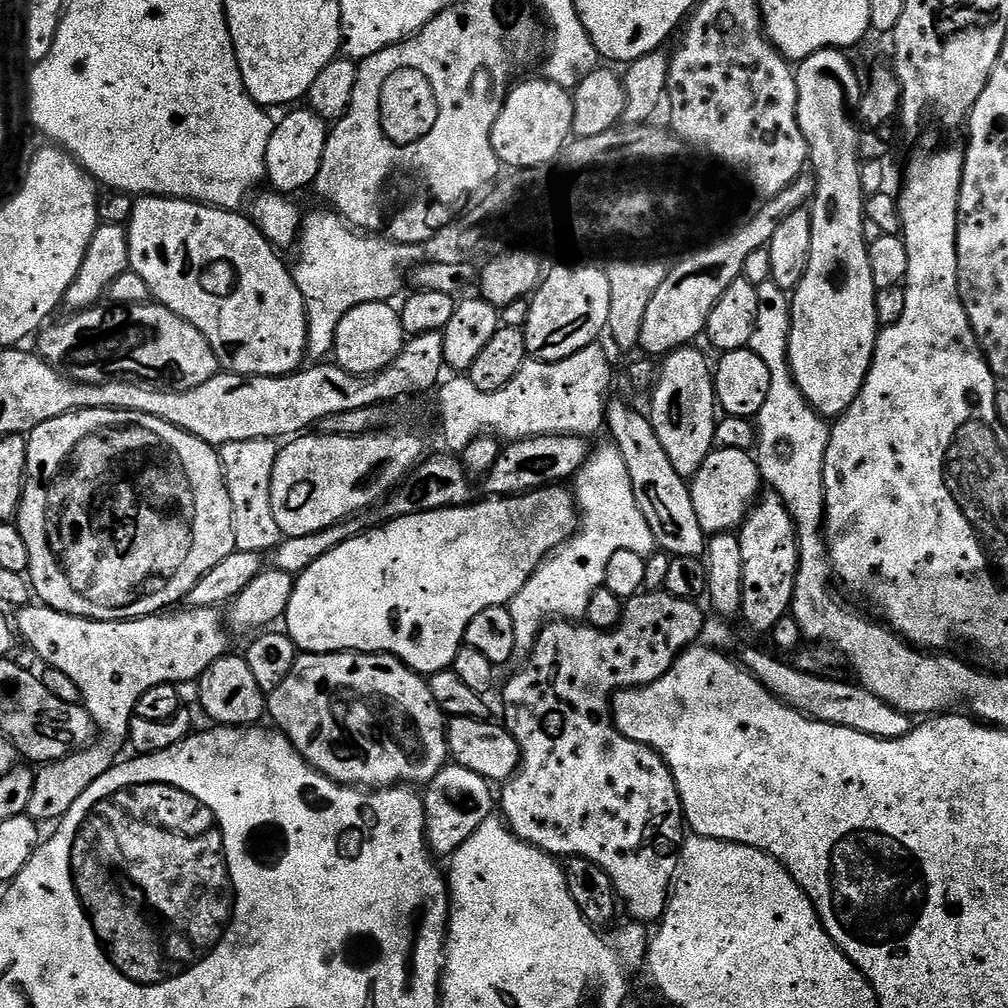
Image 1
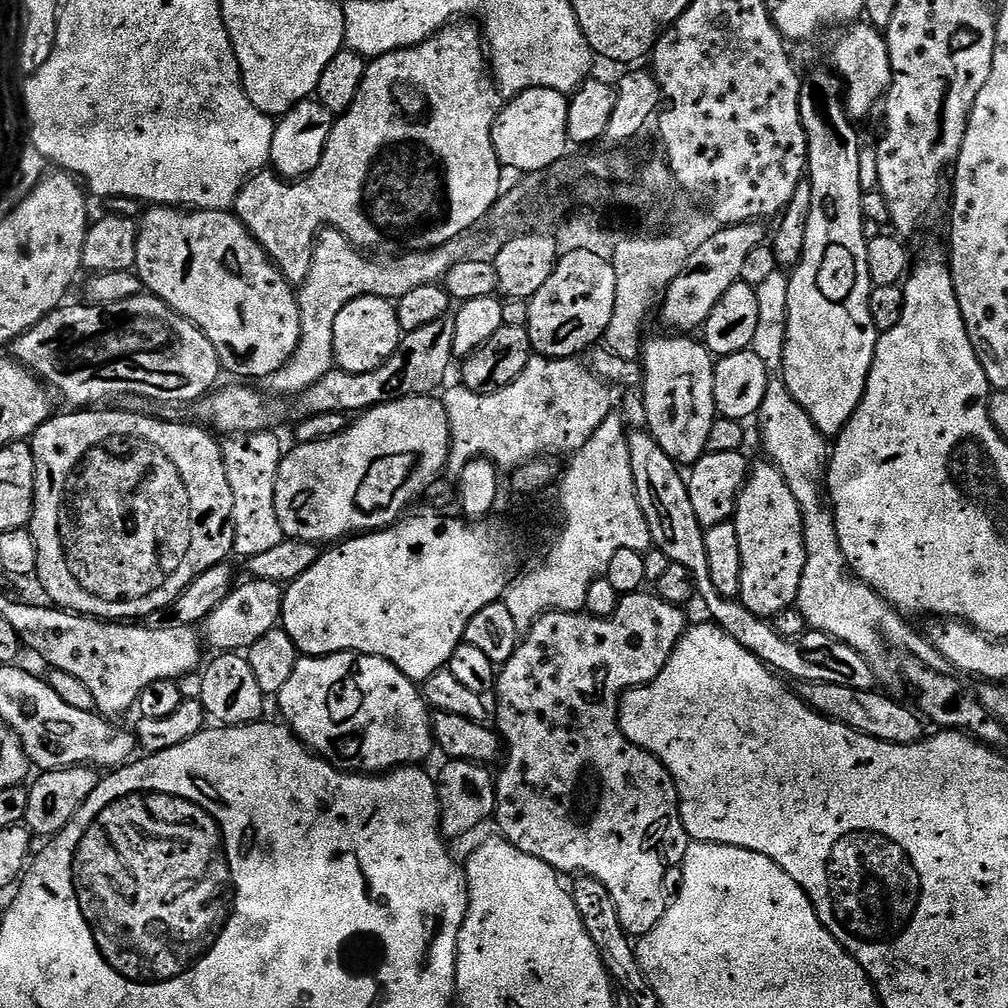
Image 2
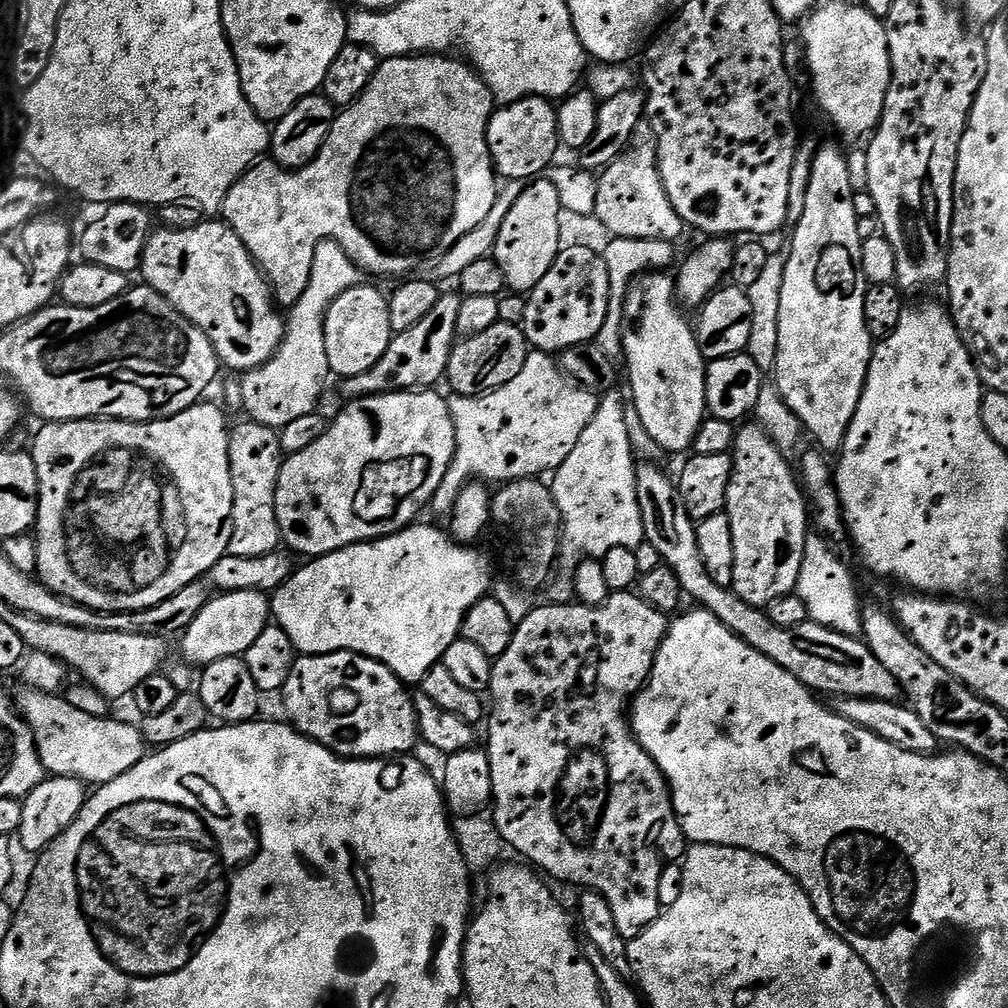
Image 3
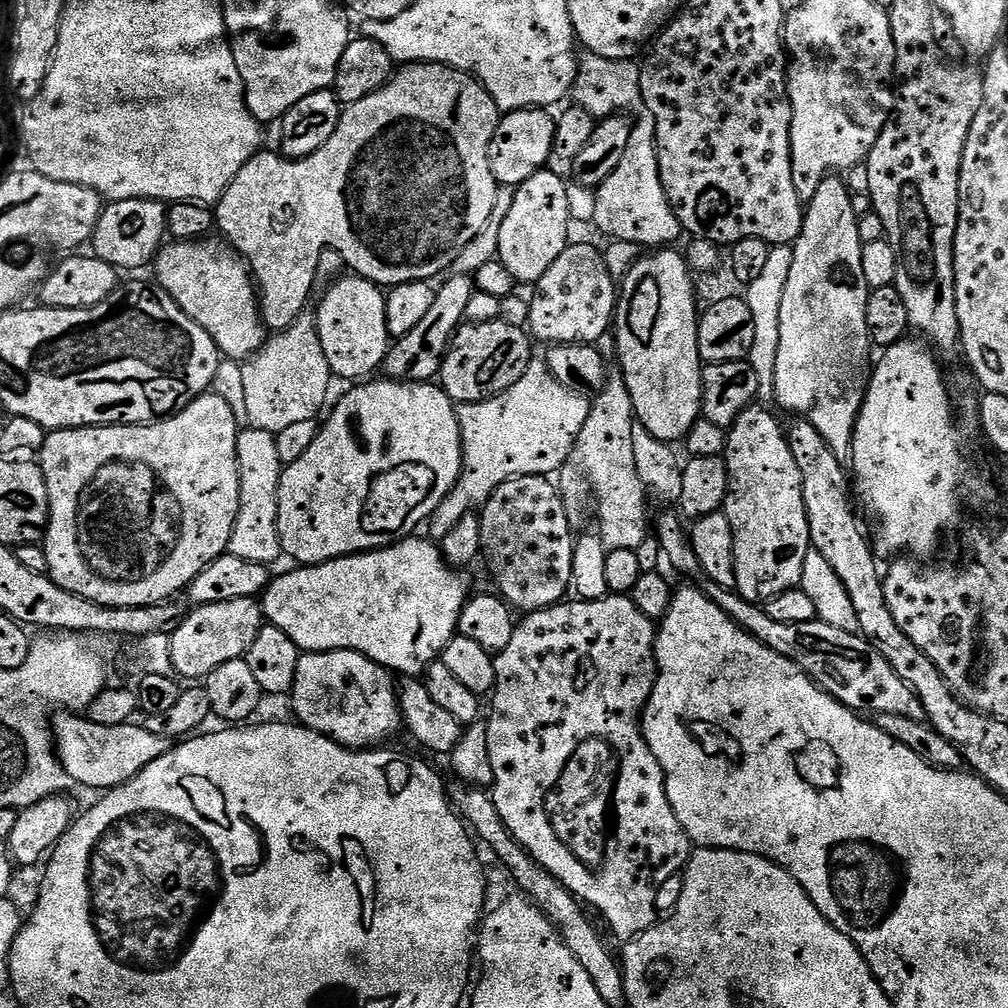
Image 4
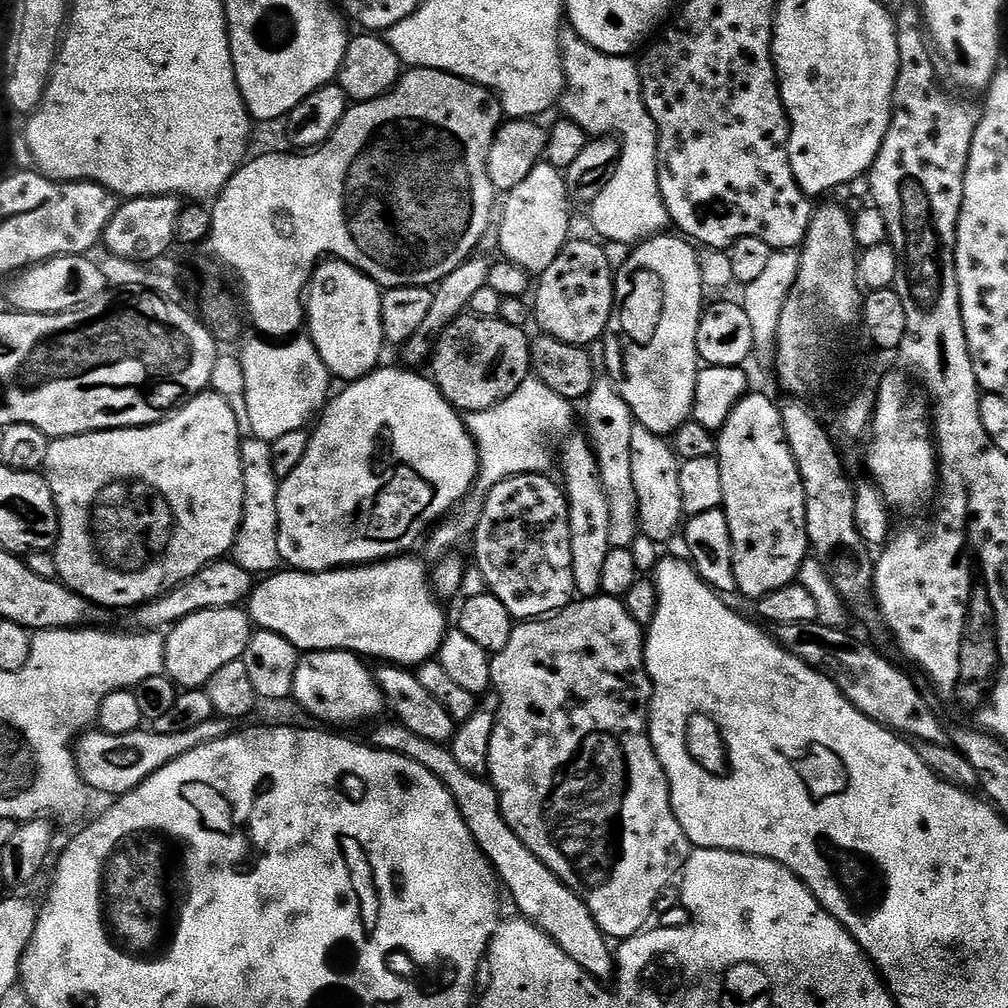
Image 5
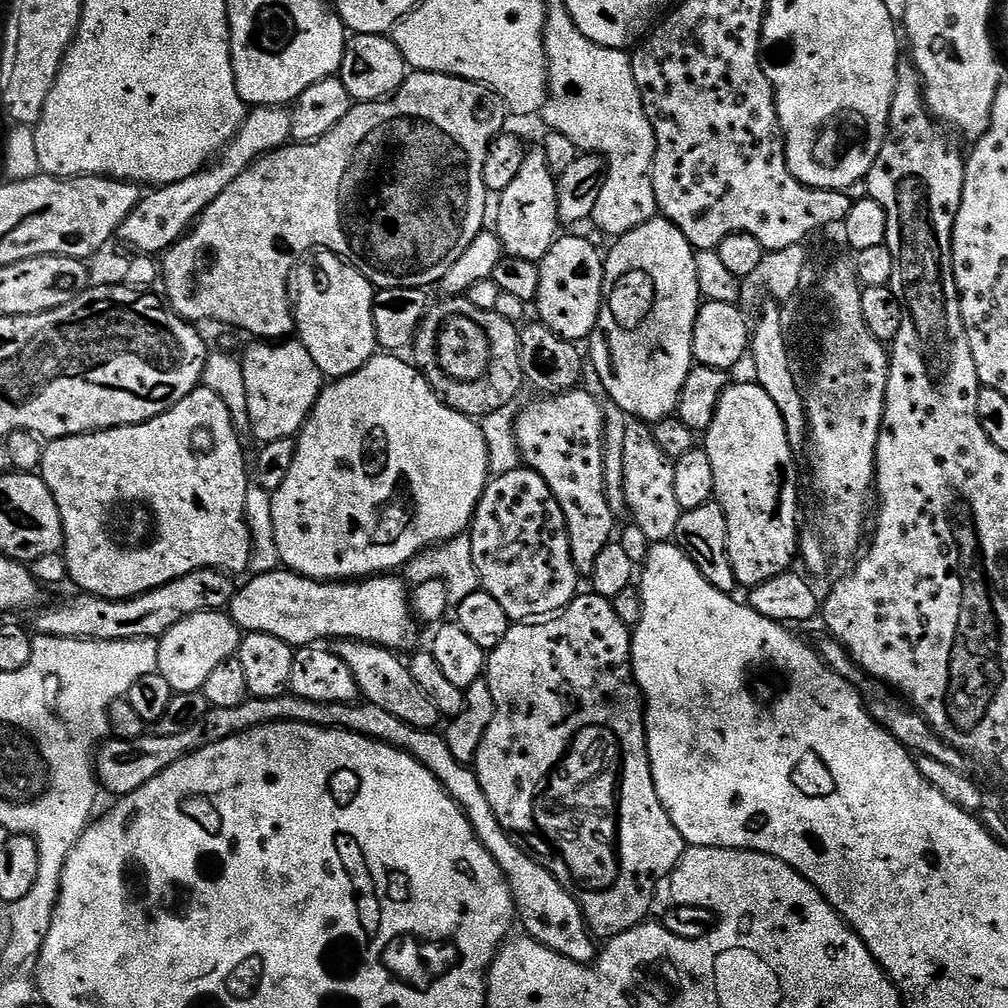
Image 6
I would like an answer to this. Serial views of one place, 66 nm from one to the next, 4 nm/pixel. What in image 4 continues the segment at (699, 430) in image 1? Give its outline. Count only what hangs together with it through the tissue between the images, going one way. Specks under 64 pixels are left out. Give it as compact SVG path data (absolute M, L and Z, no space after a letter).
M652 250L647 254L641 255L632 269L619 281L618 295L616 298L616 314L614 317L614 335L616 339L616 360L621 366L623 378L626 386L630 390L632 399L632 411L635 419L646 428L658 440L665 442L680 442L688 435L690 426L694 426L696 420L701 419L702 405L700 402L700 381L702 379L702 361L698 350L698 330L700 321L698 319L698 308L696 312L696 288L692 285L694 273L688 266L688 261L683 255L680 256L676 250Z

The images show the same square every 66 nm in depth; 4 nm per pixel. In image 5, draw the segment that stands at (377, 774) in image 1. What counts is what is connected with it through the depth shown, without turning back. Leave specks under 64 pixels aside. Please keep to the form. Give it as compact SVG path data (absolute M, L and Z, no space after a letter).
M333 650L301 655L294 674L291 699L297 700L314 719L321 720L316 722L324 726L375 721L381 715L379 712L385 711L386 705L373 671L364 664L367 663L355 652Z

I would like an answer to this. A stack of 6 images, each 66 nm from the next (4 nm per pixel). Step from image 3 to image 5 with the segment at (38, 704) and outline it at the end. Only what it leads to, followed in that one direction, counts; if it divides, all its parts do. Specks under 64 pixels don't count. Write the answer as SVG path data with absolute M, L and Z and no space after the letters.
M213 715L211 720L202 722L200 728L186 730L182 734L157 734L151 730L141 730L130 734L106 734L99 730L89 730L77 739L74 745L76 768L84 783L93 793L105 792L108 798L119 798L134 790L162 766L174 762L190 750L206 742L218 742L232 735L233 721Z

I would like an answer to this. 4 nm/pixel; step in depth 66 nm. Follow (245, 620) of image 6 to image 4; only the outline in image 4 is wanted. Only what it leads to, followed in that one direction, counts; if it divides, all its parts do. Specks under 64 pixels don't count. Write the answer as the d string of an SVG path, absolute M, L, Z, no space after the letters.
M409 538L400 540L396 544L391 544L389 548L376 548L373 552L355 552L352 556L339 556L337 560L327 560L325 564L310 564L307 566L293 567L293 572L289 576L280 576L271 581L262 593L262 611L265 621L271 627L282 630L296 647L305 653L310 652L337 652L338 650L350 650L351 652L361 652L366 658L370 658L375 664L382 668L391 670L393 673L401 672L399 675L404 678L416 678L427 672L428 665L443 653L453 636L457 635L460 622L460 611L469 599L468 584L463 580L461 573L446 563L444 554L431 539L416 540Z

